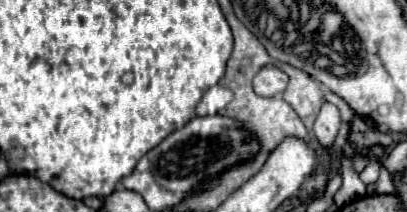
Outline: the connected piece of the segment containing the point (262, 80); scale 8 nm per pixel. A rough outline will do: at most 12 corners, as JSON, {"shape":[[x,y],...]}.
{"shape":[[265,66],[253,78],[259,96],[277,96],[289,76],[277,66]]}

